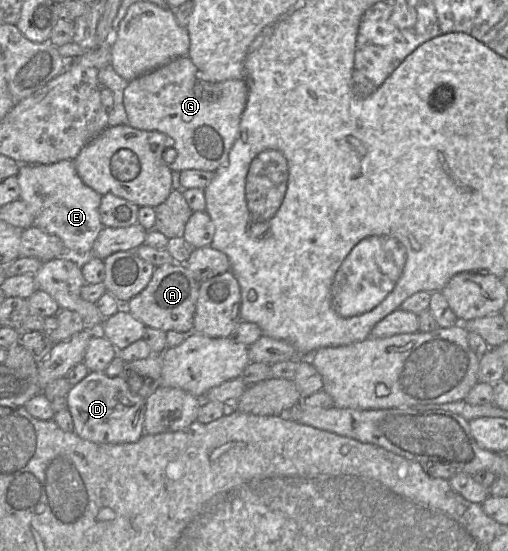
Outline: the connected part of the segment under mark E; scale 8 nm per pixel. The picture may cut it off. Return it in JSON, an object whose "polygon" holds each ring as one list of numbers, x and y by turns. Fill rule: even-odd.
{"polygon":[[61,160,59,162,53,163,53,164,22,164,20,166,20,169,17,174,17,179,20,187,20,198,23,200,29,208,31,209,31,213,33,215,33,225,37,228,49,233,53,234,61,239,61,241,64,244,64,247,66,249,66,253,68,255,75,256,77,258,84,258,90,255,93,244,98,237,99,233,101,232,102,228,104,227,101,220,100,220,100,214,99,214,99,206,101,203,102,195,95,192,93,189,91,189,89,186,87,186,79,177,74,160]]}

